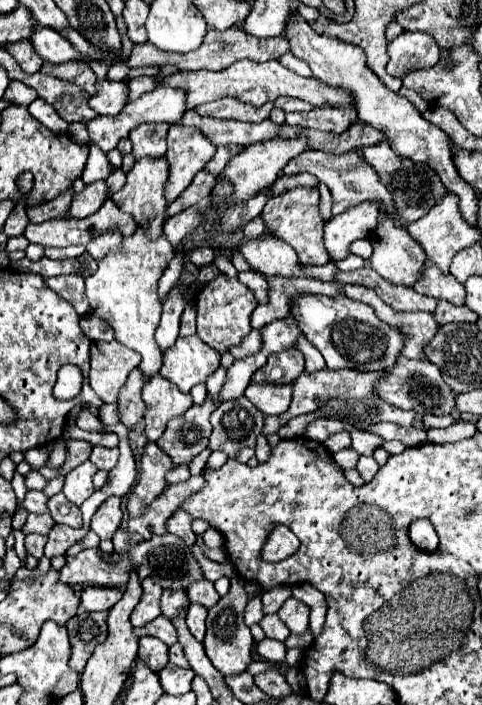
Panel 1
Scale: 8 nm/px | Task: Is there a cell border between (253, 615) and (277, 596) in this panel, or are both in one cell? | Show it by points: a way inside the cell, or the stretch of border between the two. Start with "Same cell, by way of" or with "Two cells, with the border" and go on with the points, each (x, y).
Two cells, with the border (260, 596), (263, 604), (263, 613), (265, 615)

